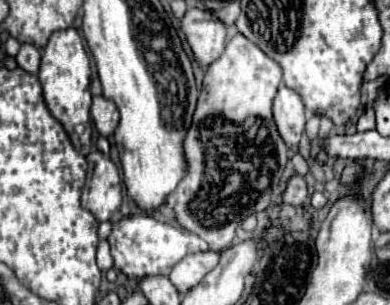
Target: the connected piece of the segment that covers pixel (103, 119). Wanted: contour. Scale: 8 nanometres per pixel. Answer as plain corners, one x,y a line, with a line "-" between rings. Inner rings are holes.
95,95
91,103
91,117
95,121
97,131
103,137
109,137
115,131
115,125
119,123
119,111
111,99
105,99
103,95

